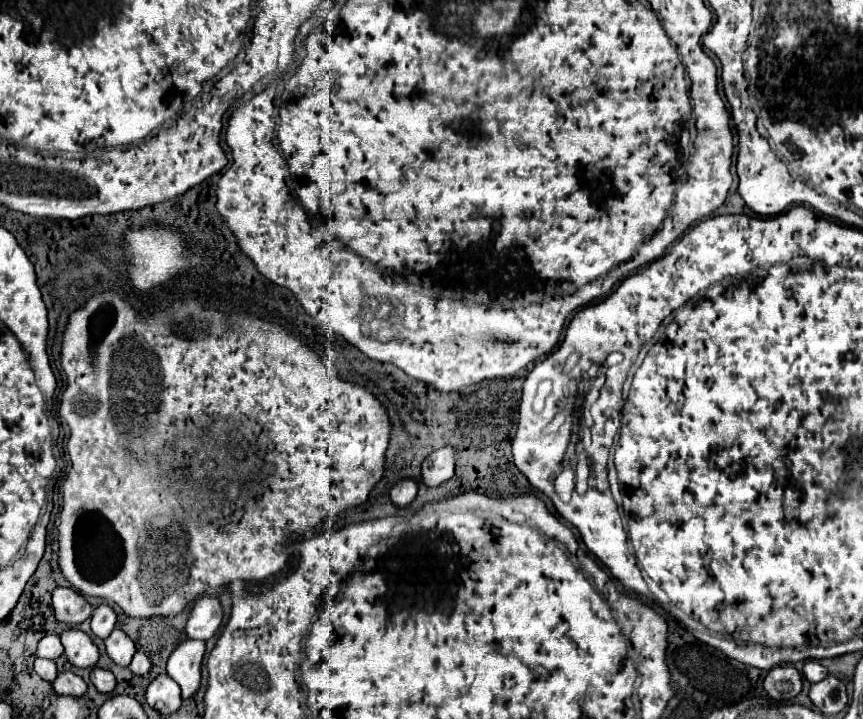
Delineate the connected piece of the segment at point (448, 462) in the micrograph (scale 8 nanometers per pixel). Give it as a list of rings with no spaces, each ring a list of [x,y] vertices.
[[[444,446],[434,450],[422,464],[422,482],[426,486],[440,486],[442,482],[454,476],[456,450],[452,446]]]

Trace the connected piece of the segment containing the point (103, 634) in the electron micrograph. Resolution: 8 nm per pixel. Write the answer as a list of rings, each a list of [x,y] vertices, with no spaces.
[[[100,604],[94,608],[90,626],[98,638],[108,638],[110,632],[114,630],[114,624],[116,624],[116,614],[108,604]]]

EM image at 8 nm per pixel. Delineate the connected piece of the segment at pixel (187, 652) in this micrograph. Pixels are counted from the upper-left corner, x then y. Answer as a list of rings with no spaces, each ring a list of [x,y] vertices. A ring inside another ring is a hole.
[[[184,640],[180,642],[168,658],[166,672],[182,688],[182,698],[190,698],[200,686],[200,666],[204,658],[202,640]]]

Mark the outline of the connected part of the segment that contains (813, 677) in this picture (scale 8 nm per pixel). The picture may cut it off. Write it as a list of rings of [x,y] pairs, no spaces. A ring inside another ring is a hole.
[[[808,660],[806,664],[804,664],[804,678],[808,680],[808,682],[820,682],[820,680],[824,680],[826,676],[828,676],[828,670],[820,664],[820,662],[814,662],[814,660]]]

